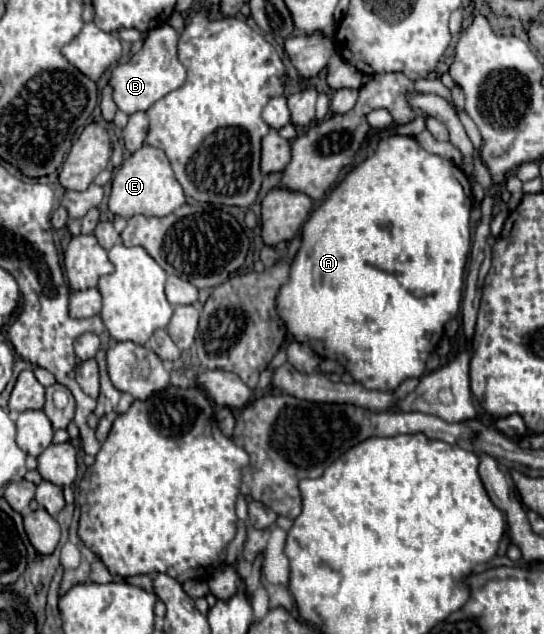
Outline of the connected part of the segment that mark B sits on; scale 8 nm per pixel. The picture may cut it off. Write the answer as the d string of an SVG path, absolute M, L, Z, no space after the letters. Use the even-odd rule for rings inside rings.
M160 25L152 29L142 45L142 49L126 63L118 65L112 71L110 83L114 87L114 101L120 111L124 113L136 113L136 111L146 111L152 103L168 95L170 91L178 89L186 81L186 69L176 57L176 43L178 43L178 31L172 29L170 25Z

